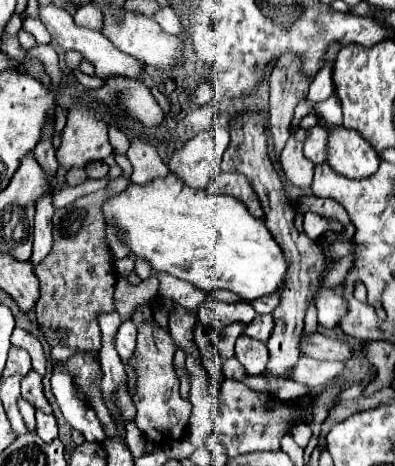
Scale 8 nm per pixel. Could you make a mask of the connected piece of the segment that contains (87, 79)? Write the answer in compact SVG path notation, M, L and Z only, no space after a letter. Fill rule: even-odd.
M74 70L72 74L74 74L76 80L78 80L82 86L86 86L86 88L100 88L100 86L104 84L102 78L98 78L98 76L88 76L88 74L80 72L80 70Z

